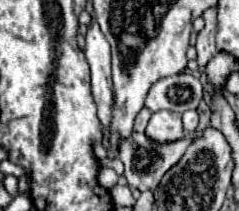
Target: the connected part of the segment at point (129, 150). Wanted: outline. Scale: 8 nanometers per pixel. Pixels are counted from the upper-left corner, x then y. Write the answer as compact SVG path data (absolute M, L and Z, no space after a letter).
M195 130L193 134L185 134L179 142L163 142L163 144L159 144L159 142L155 142L155 140L151 140L151 138L147 138L143 132L133 132L131 138L123 138L123 142L119 142L119 154L117 154L117 156L119 156L119 158L123 160L123 164L125 164L125 178L127 178L127 184L139 188L141 192L143 192L143 190L155 190L157 184L161 182L163 174L165 174L171 166L175 166L175 164L181 160L181 156L185 154L187 146L189 146L195 138L199 138L199 134L201 134L201 130Z

